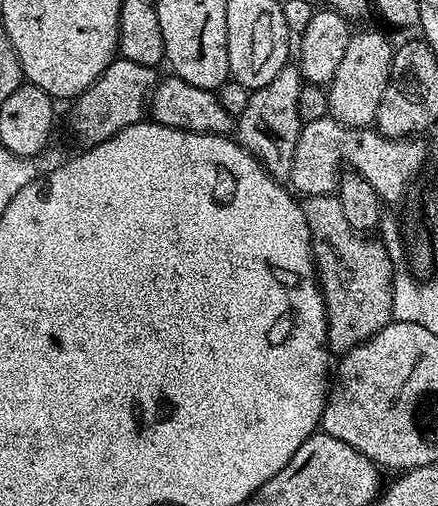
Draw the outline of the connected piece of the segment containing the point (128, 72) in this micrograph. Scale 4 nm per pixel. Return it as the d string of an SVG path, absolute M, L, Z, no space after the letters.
M114 58L107 66L107 70L103 70L100 78L86 92L81 93L72 101L73 132L77 135L77 140L81 143L81 146L92 146L99 142L107 142L107 138L119 134L127 126L142 123L146 119L147 109L151 104L151 93L159 83L157 74L152 68L139 66L139 62Z

